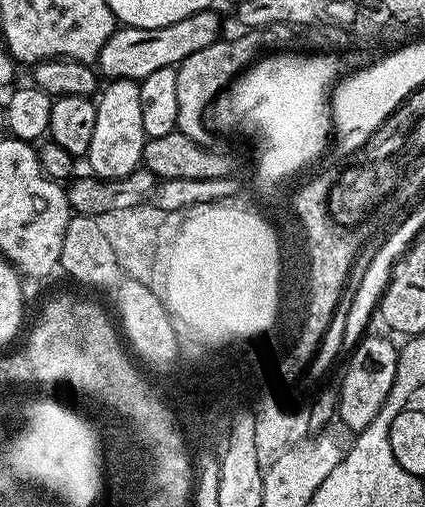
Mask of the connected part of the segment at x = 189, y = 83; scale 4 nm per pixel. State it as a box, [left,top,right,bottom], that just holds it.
[177,29,262,148]

